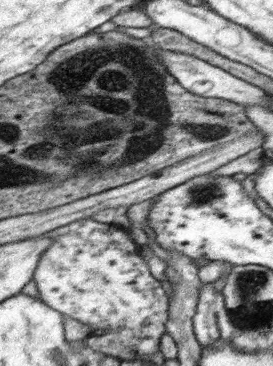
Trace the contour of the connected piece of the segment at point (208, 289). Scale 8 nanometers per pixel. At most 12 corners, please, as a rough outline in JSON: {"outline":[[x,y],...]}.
{"outline":[[214,283],[199,291],[193,329],[202,347],[220,339],[218,316],[225,307]]}

